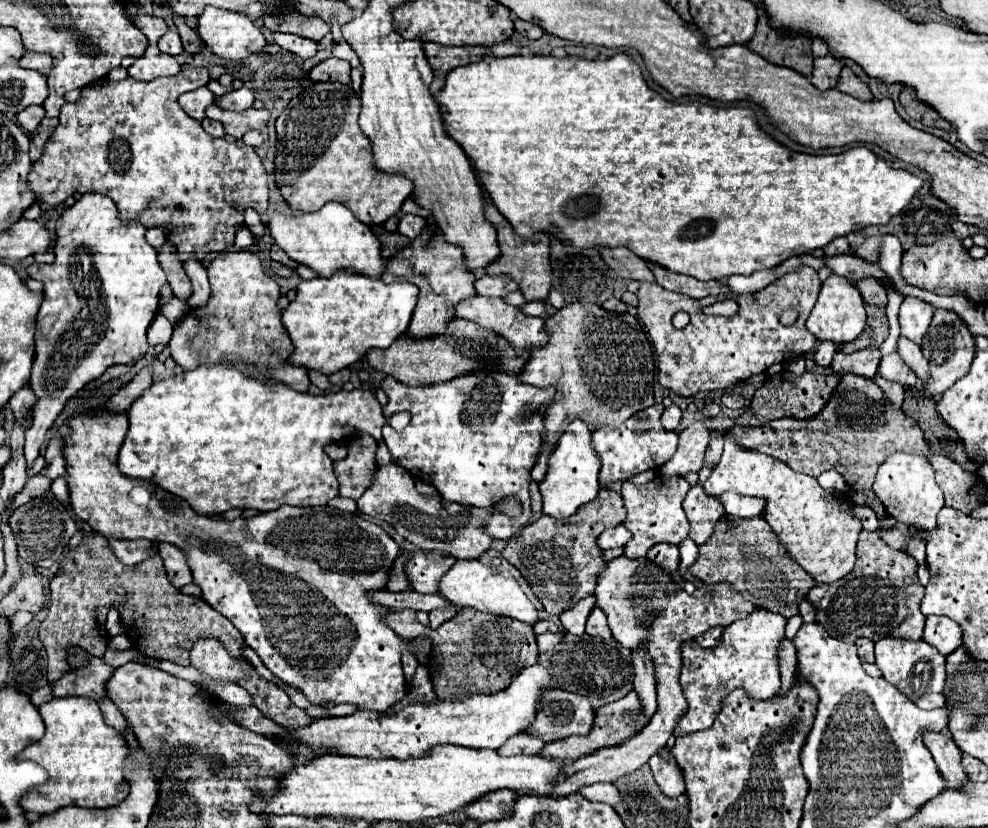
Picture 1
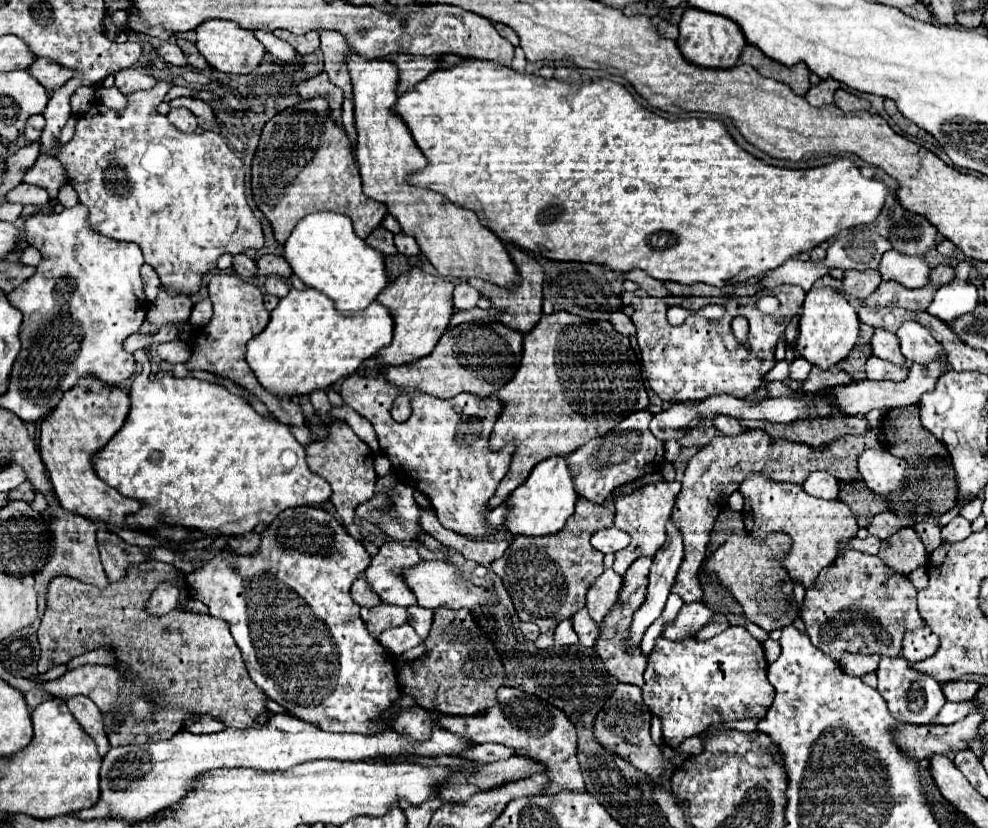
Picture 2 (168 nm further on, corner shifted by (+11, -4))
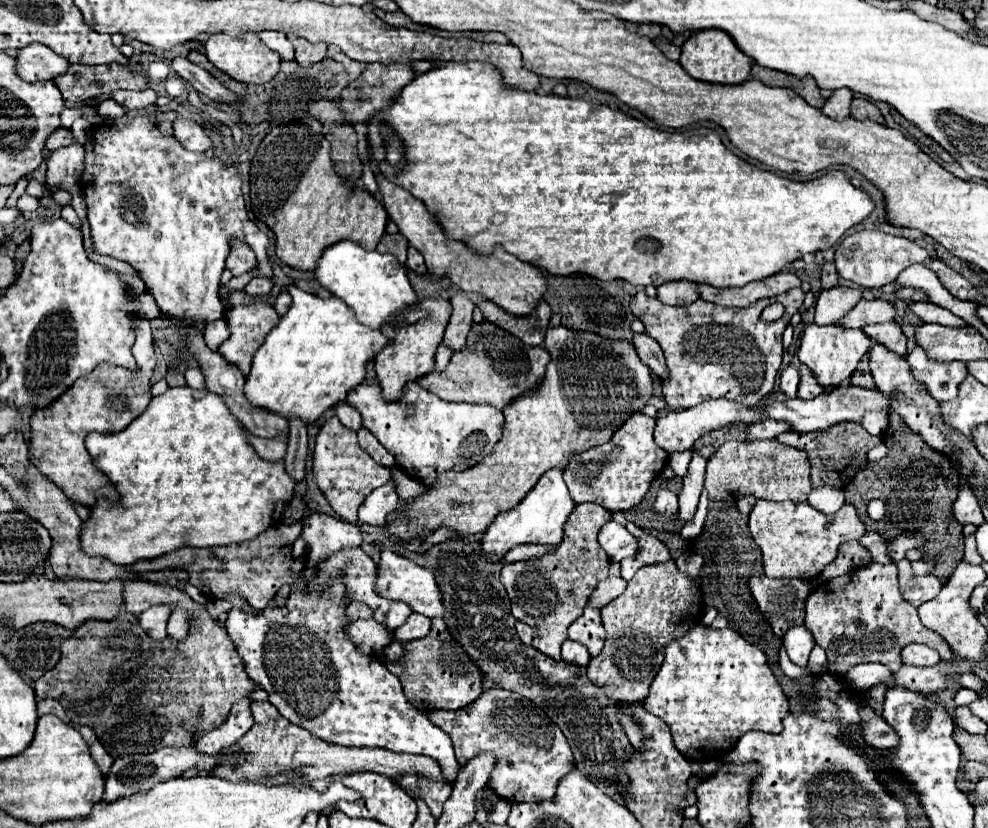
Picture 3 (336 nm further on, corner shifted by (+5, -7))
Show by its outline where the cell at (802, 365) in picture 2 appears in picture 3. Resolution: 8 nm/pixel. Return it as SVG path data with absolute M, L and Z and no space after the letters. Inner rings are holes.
M788 366L782 372L780 378L780 390L788 396L788 398L796 398L796 390L798 390L798 382L800 382L800 372L796 366Z

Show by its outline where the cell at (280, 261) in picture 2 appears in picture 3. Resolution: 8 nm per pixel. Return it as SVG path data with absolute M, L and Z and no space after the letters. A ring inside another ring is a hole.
M254 276L254 278L246 284L244 290L246 290L248 294L252 294L252 296L256 296L256 294L268 294L268 292L272 290L272 280L266 278L266 276Z

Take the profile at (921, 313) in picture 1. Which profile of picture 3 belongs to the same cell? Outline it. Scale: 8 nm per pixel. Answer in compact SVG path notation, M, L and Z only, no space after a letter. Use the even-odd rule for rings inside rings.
M914 344L914 348L906 356L910 370L914 372L916 380L926 384L926 390L938 400L952 400L958 396L958 384L968 376L968 368L964 362L936 362L928 360L924 348Z

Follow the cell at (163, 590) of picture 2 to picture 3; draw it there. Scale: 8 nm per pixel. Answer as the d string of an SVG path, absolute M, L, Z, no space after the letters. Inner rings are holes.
M160 604L160 606L152 606L148 610L144 610L138 620L142 624L142 628L154 638L154 640L162 640L166 636L166 624L168 624L168 616L170 616L170 608L168 604Z

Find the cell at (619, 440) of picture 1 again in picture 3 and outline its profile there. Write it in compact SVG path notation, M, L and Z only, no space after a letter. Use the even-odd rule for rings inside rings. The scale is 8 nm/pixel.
M642 412L632 414L626 424L614 432L610 442L572 456L568 468L564 470L564 482L574 502L594 502L610 512L628 510L636 506L648 492L650 482L668 464L668 452L662 452L662 448L652 438L654 424L656 420Z

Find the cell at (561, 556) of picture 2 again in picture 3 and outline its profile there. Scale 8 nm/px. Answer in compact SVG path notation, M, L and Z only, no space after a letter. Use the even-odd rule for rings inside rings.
M578 504L572 512L572 516L566 522L566 530L564 530L564 540L560 546L556 546L556 552L550 552L544 558L536 558L536 560L524 560L524 562L512 562L512 564L504 564L502 566L502 584L512 600L512 614L516 620L528 624L534 630L534 640L532 646L540 652L544 652L546 656L560 660L560 646L562 642L568 638L566 630L568 626L580 618L580 614L584 612L584 606L588 602L590 592L596 588L596 584L604 578L608 578L608 566L610 566L610 558L604 554L604 550L598 544L598 532L600 528L612 520L612 514L598 506L598 504Z

